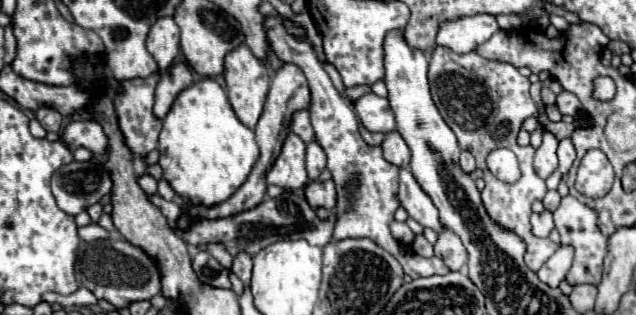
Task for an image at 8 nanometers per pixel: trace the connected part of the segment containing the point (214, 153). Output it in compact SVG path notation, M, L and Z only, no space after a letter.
M201 79L183 89L165 115L159 153L163 177L185 203L215 205L229 199L247 179L259 157L259 147L255 133L233 113L223 87L215 79Z

